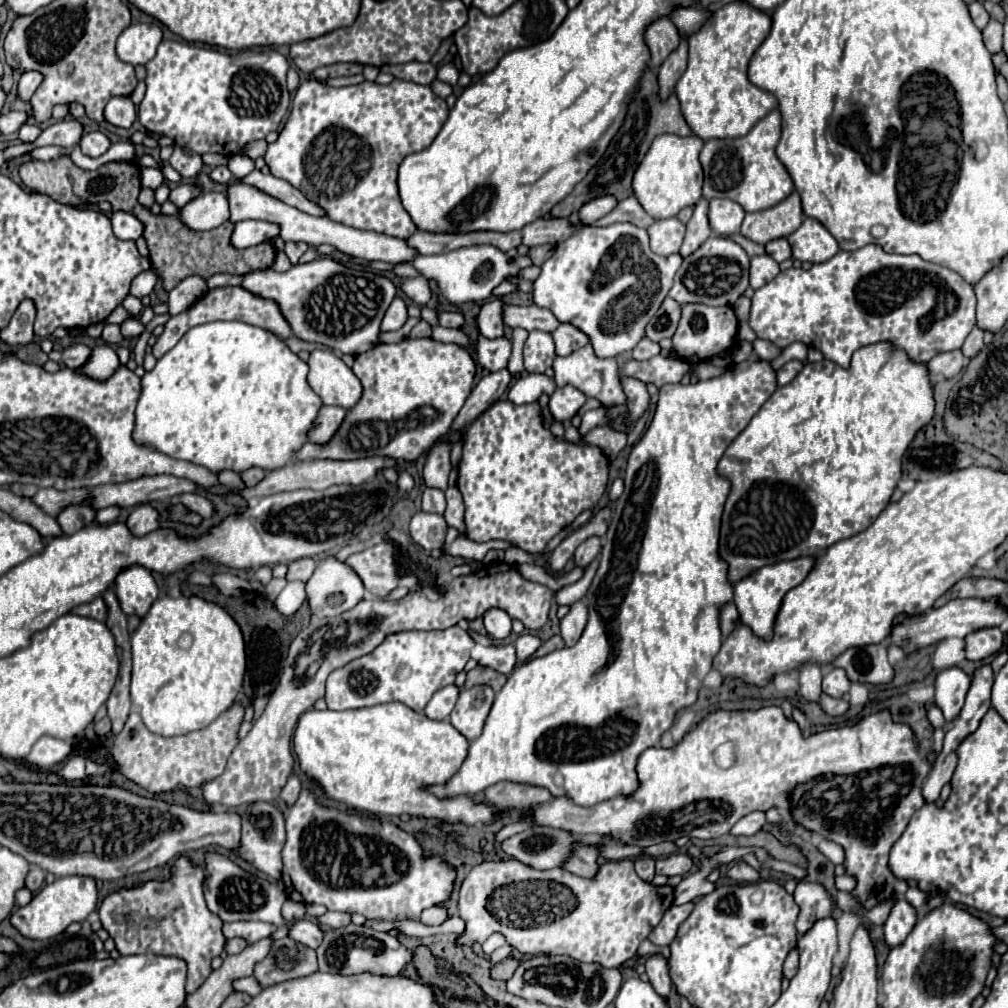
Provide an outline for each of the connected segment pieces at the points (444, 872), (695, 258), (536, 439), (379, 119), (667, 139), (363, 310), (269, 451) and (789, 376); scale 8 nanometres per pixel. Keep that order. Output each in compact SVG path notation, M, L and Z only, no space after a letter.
M303 788L297 802L287 806L287 842L283 846L283 882L287 896L303 904L323 904L327 910L359 912L365 918L385 920L417 920L421 912L449 898L453 890L455 870L441 858L425 858L415 838L395 824L385 820L369 820L363 816L347 814L337 808L329 808L317 802L317 796Z
M711 236L693 254L683 258L681 268L675 274L675 284L669 296L679 304L701 302L707 306L733 306L735 300L749 286L749 256L733 240Z
M499 400L495 402L491 408L487 408L475 422L471 422L471 426L467 426L467 438L463 442L463 456L459 462L459 480L457 486L463 494L463 502L465 502L465 526L467 526L467 536L469 540L475 542L489 542L489 540L505 540L511 546L517 546L529 554L543 554L549 540L555 538L565 526L569 526L569 522L573 522L581 512L591 510L599 498L603 496L605 488L609 482L609 458L603 454L601 448L597 446L587 446L587 444L571 444L567 440L559 440L551 434L549 428L545 428L543 424L543 416L541 416L541 406L539 402L531 402L531 404L523 404L523 406L515 406L507 400Z
M315 78L303 82L291 102L291 112L289 112L289 118L283 126L283 130L279 132L279 138L269 144L267 148L267 154L265 154L265 162L271 170L273 176L277 178L283 178L283 180L289 180L289 184L293 184L295 188L299 188L309 200L313 200L315 204L319 204L321 208L327 210L327 216L335 222L341 222L345 226L351 226L351 228L359 228L359 230L373 230L373 232L379 232L379 234L387 234L387 236L395 236L395 238L407 238L407 234L413 234L415 232L415 224L411 222L409 214L403 210L401 202L399 202L399 194L397 194L397 168L401 164L401 160L411 154L411 152L419 152L423 148L427 148L433 138L439 134L443 122L447 120L447 114L449 114L449 108L445 104L443 98L435 96L431 92L429 86L421 86L421 84L415 84L415 82L405 82L405 80L393 80L391 84L375 84L375 82L361 82L357 86L343 86L343 88L331 88L327 86L325 82L319 82Z
M661 134L653 140L643 162L635 170L633 192L639 204L645 208L645 212L651 214L655 220L677 216L681 222L687 222L691 218L693 208L685 206L695 206L697 200L701 198L701 186L703 186L703 170L699 164L701 148L703 140L695 134L685 138L677 134Z
M317 258L307 264L297 264L281 274L271 268L255 270L245 274L241 286L257 296L275 300L297 338L325 344L339 354L351 356L367 352L379 344L379 324L397 294L395 284L387 276L365 268L345 266L333 258Z
M209 322L195 326L141 378L143 392L135 410L133 438L171 458L201 464L211 472L225 468L243 472L251 466L273 470L285 466L293 460L293 452L307 442L305 432L323 404L307 384L307 370L309 366L285 342L263 328L245 322Z
M791 360L791 362L787 362L783 368L777 370L777 384L779 384L779 386L789 384L789 382L799 374L801 368L803 368L803 364L801 364L799 360Z

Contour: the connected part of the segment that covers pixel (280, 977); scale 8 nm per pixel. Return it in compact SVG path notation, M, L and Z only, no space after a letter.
M283 938L283 940L275 940L271 944L267 958L255 964L253 976L265 988L285 980L309 976L315 970L317 970L315 950L291 938Z

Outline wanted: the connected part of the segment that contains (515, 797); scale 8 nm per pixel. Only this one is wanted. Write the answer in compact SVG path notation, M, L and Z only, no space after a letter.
M497 782L485 790L487 802L499 808L531 808L541 802L549 802L553 796L547 788L515 782Z

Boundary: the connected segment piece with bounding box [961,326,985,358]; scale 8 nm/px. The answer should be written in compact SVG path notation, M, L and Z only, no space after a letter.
M975 326L973 330L971 330L971 334L967 336L967 340L965 340L965 344L963 344L963 354L965 354L965 358L973 358L981 348L983 348L983 330L979 328L979 326Z

